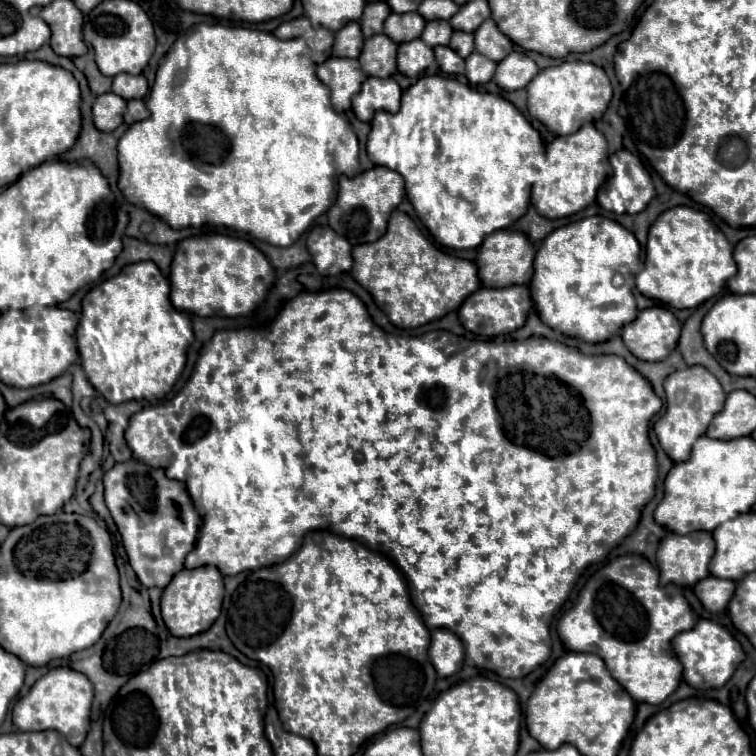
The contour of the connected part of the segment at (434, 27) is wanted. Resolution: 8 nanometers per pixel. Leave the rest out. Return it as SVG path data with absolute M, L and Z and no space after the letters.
M429 21L425 25L425 31L421 33L421 39L425 39L425 43L429 43L429 47L437 47L437 45L449 45L449 37L453 33L453 27L449 25L449 21Z

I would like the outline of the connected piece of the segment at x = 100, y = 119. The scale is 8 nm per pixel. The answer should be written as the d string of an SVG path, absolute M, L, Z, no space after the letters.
M109 91L95 99L93 103L93 121L99 131L113 131L123 123L123 111L127 101L117 93Z

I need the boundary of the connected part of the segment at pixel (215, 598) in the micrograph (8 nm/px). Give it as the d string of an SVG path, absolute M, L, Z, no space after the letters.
M213 565L183 569L179 571L171 583L163 589L161 595L161 615L167 629L177 637L191 637L207 631L213 621L219 617L223 601L223 575Z

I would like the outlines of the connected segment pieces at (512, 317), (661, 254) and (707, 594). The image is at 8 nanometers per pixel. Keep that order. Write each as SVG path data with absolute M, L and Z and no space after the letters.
M509 285L509 287L481 287L473 295L465 299L465 303L459 307L459 321L465 329L473 331L475 335L503 335L511 333L519 327L523 327L527 313L531 309L531 295L525 285Z
M671 207L663 211L649 229L645 249L645 269L635 277L637 289L673 309L689 309L717 295L725 281L737 273L733 247L711 223L709 215L691 207Z
M705 577L703 581L699 581L693 587L695 595L699 597L699 601L703 603L703 607L711 613L721 613L725 611L729 599L733 597L735 591L735 581L729 579L719 579L719 577Z

